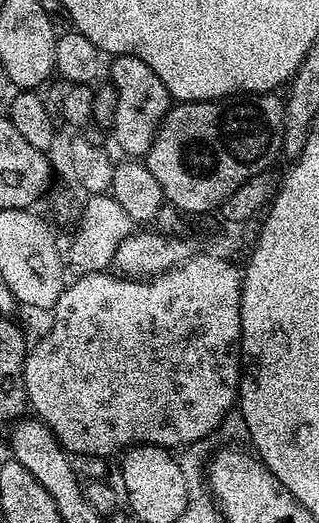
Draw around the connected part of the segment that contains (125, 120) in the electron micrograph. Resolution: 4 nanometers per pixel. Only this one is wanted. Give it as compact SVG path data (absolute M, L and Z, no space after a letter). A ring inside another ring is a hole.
M119 55L111 58L112 66L107 66L110 83L118 95L118 111L114 111L114 123L110 128L110 134L118 148L124 152L128 159L147 158L150 147L154 143L154 135L162 123L162 119L168 114L174 104L174 99L166 91L166 83L142 63L137 57L122 57Z

